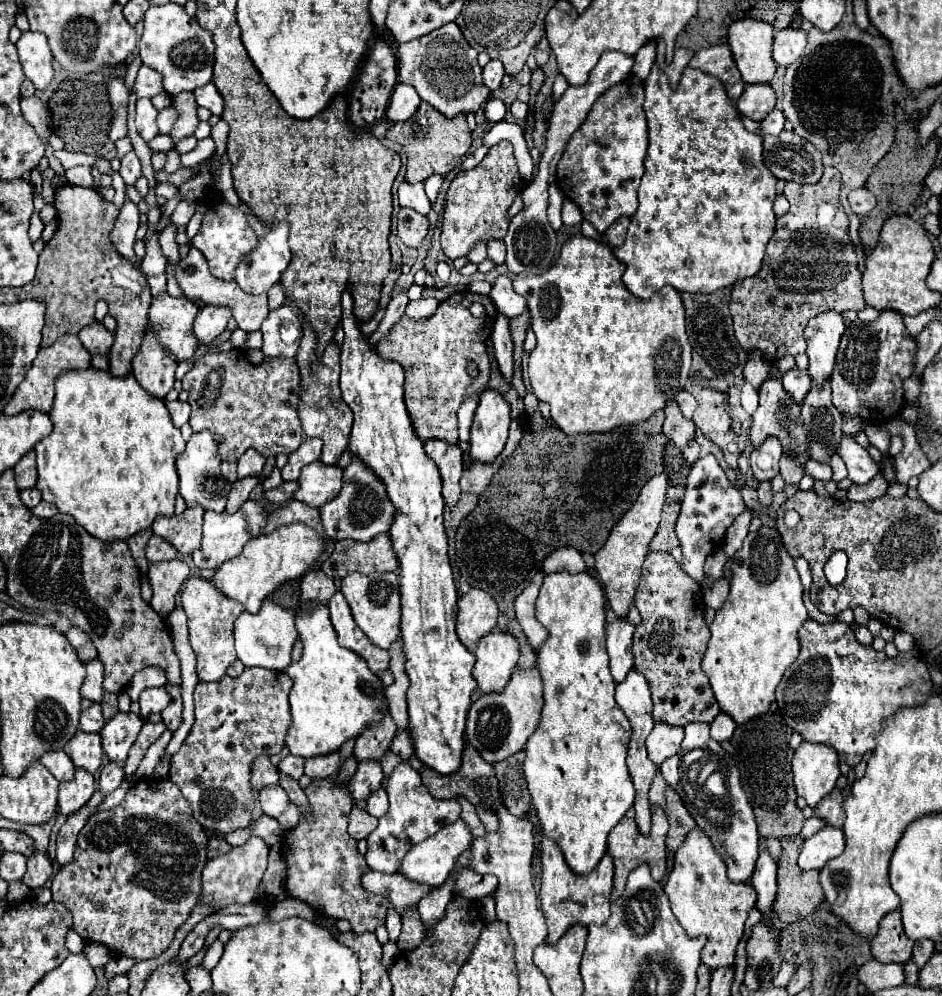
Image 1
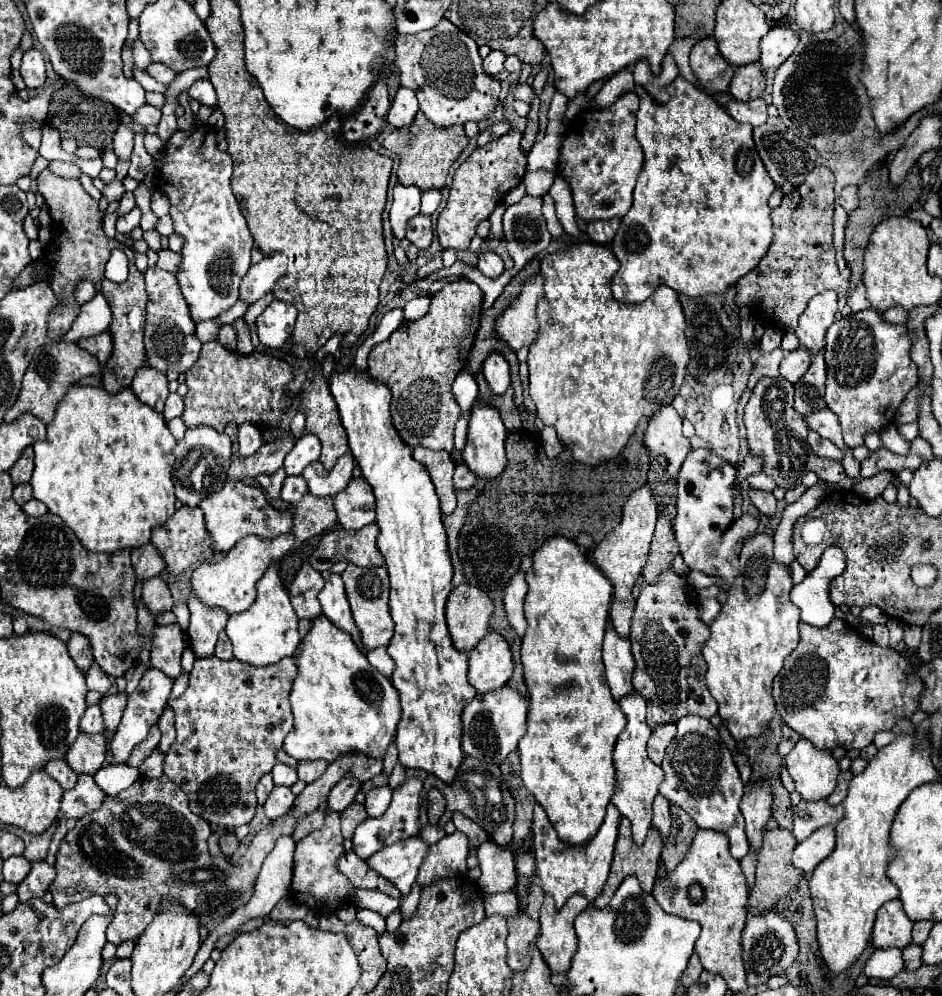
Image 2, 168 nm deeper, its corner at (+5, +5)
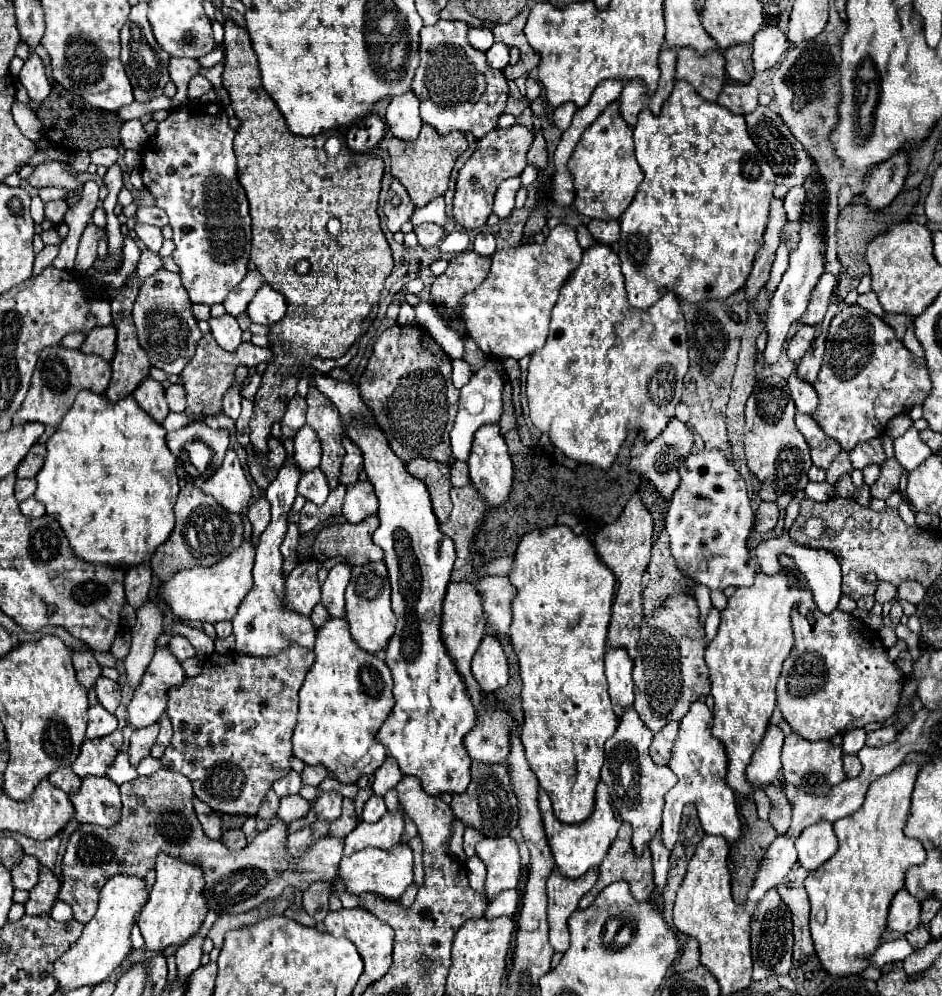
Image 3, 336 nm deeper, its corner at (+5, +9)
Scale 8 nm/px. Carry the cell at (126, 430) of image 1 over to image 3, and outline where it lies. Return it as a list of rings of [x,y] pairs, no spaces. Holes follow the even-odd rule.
[[[84,389],[76,395],[72,407],[66,411],[66,415],[62,417],[62,423],[60,427],[56,429],[56,433],[46,441],[46,457],[44,457],[44,465],[40,469],[40,473],[36,475],[36,493],[34,497],[38,501],[42,501],[46,505],[46,513],[52,515],[64,529],[68,541],[70,541],[70,547],[74,549],[74,553],[88,561],[88,563],[106,563],[106,565],[114,565],[114,567],[134,567],[138,563],[148,563],[152,553],[156,551],[158,545],[162,545],[170,531],[174,529],[174,515],[172,515],[172,507],[174,507],[174,501],[178,497],[178,477],[176,477],[176,457],[170,453],[170,449],[166,447],[166,429],[156,423],[144,409],[140,409],[140,405],[134,401],[134,397],[124,397],[122,401],[106,401],[104,395],[98,395],[90,389]]]

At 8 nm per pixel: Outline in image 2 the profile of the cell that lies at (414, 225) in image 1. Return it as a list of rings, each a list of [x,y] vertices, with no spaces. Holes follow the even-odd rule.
[[[416,215],[414,221],[410,221],[410,225],[406,229],[406,237],[410,239],[410,243],[418,245],[418,249],[430,247],[432,239],[434,239],[434,229],[432,229],[430,217],[428,215]]]

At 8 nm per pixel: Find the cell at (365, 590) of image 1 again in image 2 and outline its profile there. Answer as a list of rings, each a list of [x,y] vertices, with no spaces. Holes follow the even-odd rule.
[[[350,563],[346,571],[342,573],[342,579],[344,579],[346,593],[348,593],[352,617],[362,637],[362,647],[370,651],[380,645],[388,645],[394,635],[394,621],[390,617],[390,607],[388,607],[390,579],[388,579],[386,567],[356,567]]]

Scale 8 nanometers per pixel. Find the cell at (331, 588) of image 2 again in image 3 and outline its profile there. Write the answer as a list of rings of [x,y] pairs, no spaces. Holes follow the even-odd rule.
[[[338,563],[330,569],[324,585],[322,585],[322,605],[328,609],[330,617],[346,617],[344,591],[350,581],[350,567]]]

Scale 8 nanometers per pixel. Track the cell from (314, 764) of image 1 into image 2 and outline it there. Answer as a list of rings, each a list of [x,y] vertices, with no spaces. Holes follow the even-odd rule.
[[[300,761],[298,765],[298,777],[304,781],[304,783],[312,783],[316,781],[324,771],[326,771],[328,763],[326,761]]]

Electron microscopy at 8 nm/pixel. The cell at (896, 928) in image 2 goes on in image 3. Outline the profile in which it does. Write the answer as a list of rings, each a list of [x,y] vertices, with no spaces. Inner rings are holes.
[[[902,889],[890,903],[888,927],[892,931],[906,935],[912,929],[916,929],[918,923],[920,923],[920,903],[906,889]]]

